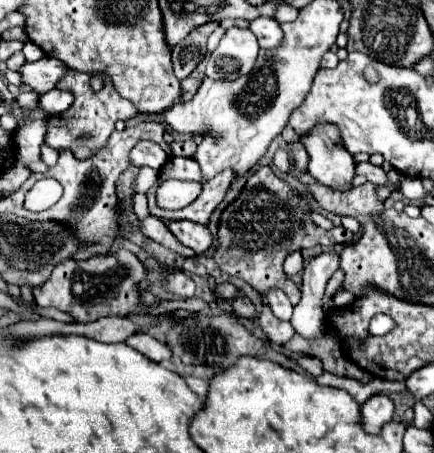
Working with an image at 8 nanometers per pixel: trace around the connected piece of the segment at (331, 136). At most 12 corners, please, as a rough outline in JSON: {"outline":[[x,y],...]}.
{"outline":[[317,123],[299,141],[307,173],[331,189],[349,189],[355,161],[337,125]]}

